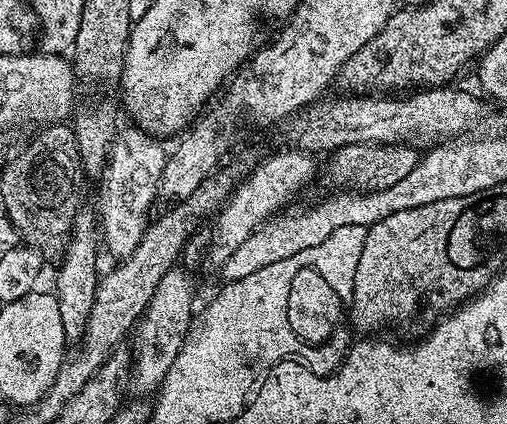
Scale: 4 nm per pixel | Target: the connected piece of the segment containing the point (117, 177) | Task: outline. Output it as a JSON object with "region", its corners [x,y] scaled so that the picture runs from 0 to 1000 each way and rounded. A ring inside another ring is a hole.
{"region":[[[274,304],[239,307],[221,330],[213,356],[213,387],[205,392],[201,429],[205,462],[197,469],[193,517],[201,533],[201,573],[223,601],[223,613],[252,611],[256,597],[280,568],[284,540],[296,524],[292,495],[300,488],[300,460],[316,446],[316,410],[323,406],[325,349],[316,349],[306,325]]]}

